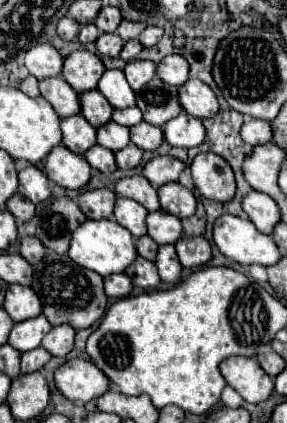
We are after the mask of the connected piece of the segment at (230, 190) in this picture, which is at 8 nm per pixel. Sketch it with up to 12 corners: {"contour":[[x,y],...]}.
{"contour":[[198,154],[190,166],[204,198],[236,196],[232,166],[218,154]]}

